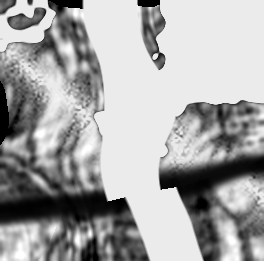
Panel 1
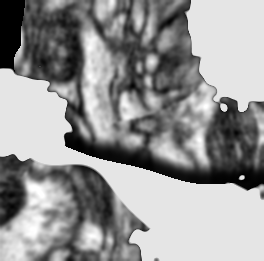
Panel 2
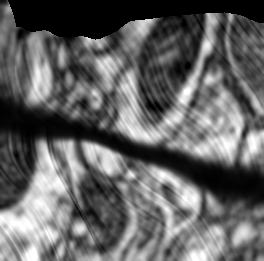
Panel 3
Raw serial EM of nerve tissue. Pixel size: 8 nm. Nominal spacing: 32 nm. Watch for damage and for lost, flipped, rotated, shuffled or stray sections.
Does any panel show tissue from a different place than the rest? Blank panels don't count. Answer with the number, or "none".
none

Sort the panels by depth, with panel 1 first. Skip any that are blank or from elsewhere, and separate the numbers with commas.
1, 2, 3

